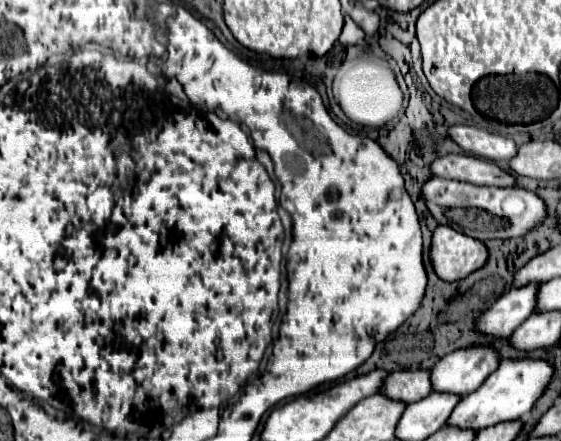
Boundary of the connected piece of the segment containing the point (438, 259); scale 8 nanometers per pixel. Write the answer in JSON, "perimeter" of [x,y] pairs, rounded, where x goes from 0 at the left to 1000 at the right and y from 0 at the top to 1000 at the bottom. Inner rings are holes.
{"perimeter":[[[784,508],[770,535],[770,599],[777,621],[795,635],[827,635],[870,594],[870,562],[799,508]]]}

